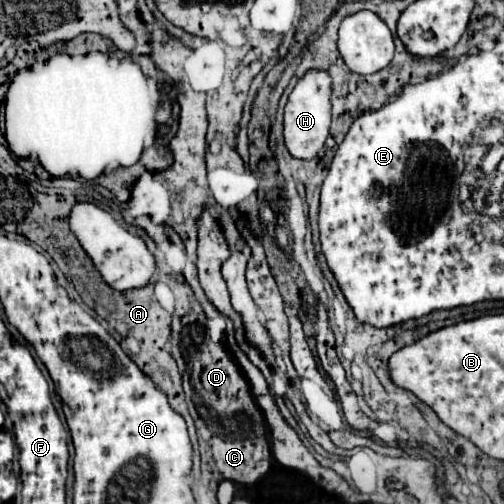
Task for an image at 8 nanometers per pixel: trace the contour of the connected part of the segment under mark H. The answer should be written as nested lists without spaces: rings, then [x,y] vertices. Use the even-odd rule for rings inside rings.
[[[307,71],[285,105],[285,147],[295,159],[313,159],[325,145],[331,123],[331,77],[325,71]]]

